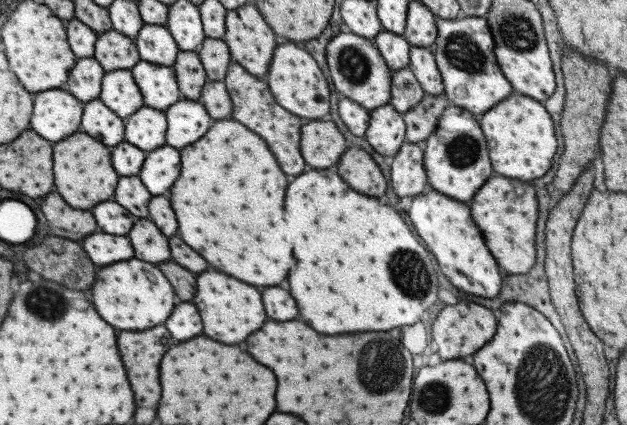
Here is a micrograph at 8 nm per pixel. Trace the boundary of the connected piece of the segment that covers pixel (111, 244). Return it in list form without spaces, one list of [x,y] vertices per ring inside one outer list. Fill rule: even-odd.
[[[99,231],[83,240],[83,250],[93,264],[105,266],[111,262],[129,260],[133,256],[130,243],[125,236]]]

